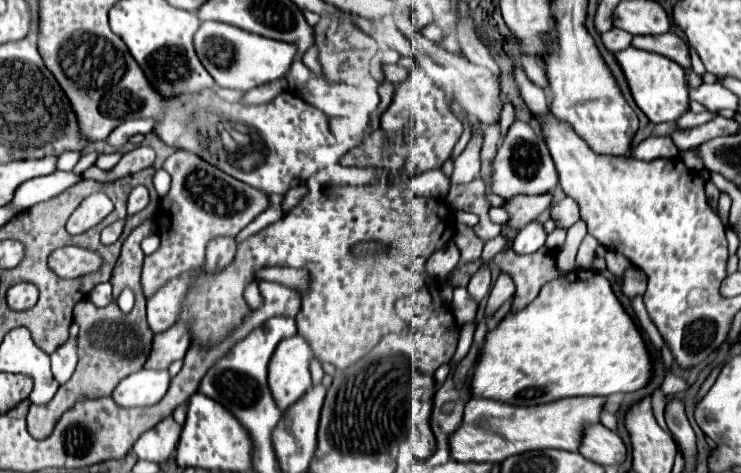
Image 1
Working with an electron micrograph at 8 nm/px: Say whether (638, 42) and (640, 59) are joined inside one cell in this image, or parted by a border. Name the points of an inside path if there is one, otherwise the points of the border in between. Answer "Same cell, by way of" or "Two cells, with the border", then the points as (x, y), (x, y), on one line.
Two cells, with the border (631, 45), (634, 48), (646, 50), (646, 52), (666, 56), (666, 58), (670, 58), (670, 60), (680, 64), (685, 70)

